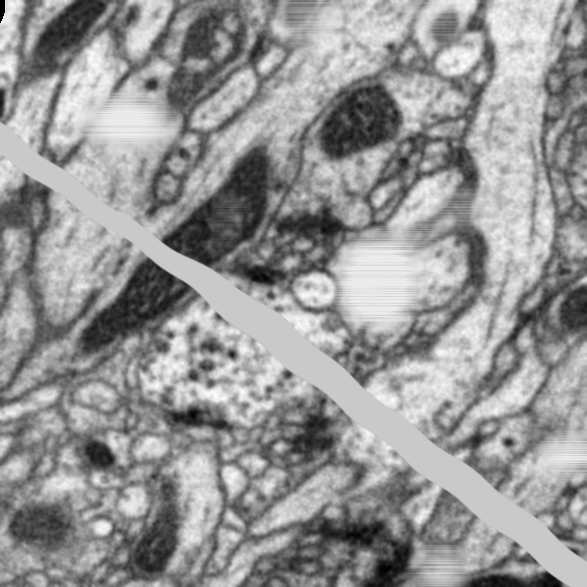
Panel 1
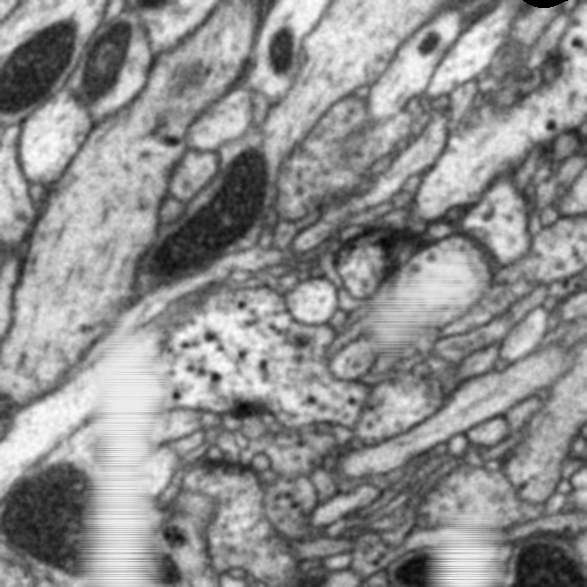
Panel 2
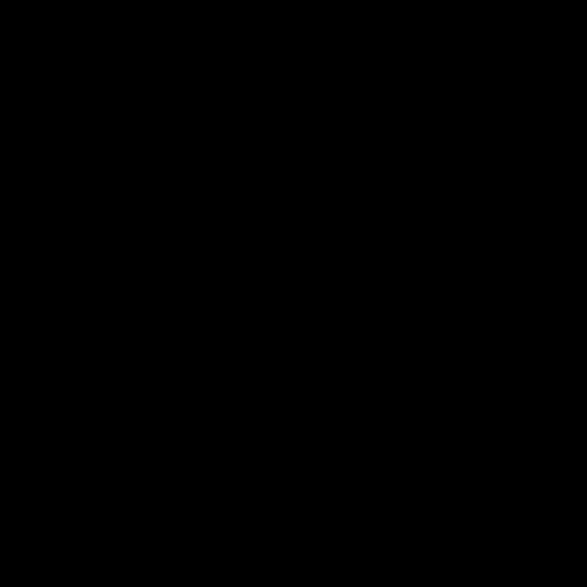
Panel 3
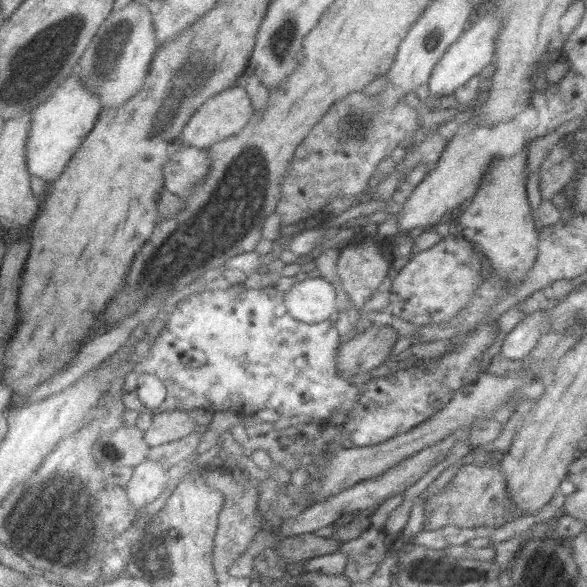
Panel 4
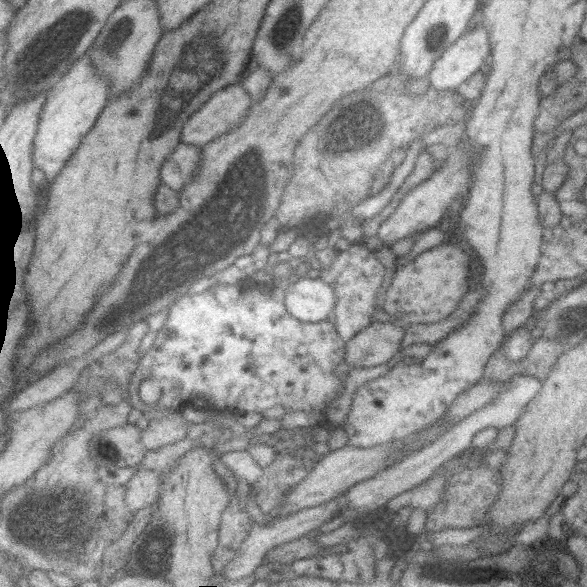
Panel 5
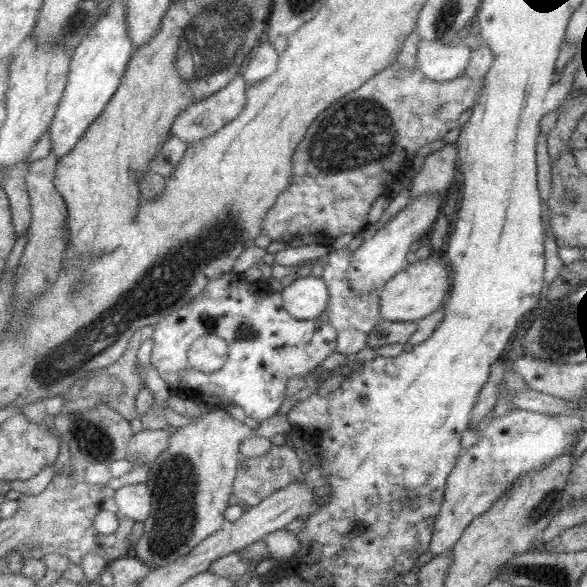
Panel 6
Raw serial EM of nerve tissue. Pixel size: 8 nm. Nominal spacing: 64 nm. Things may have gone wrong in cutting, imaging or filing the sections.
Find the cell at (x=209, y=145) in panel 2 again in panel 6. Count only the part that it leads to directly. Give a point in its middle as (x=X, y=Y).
(x=208, y=118)

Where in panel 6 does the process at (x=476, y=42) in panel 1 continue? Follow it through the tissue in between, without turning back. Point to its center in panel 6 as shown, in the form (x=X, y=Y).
(x=441, y=62)

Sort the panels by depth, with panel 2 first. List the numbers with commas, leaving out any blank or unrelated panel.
2, 4, 5, 1, 6

